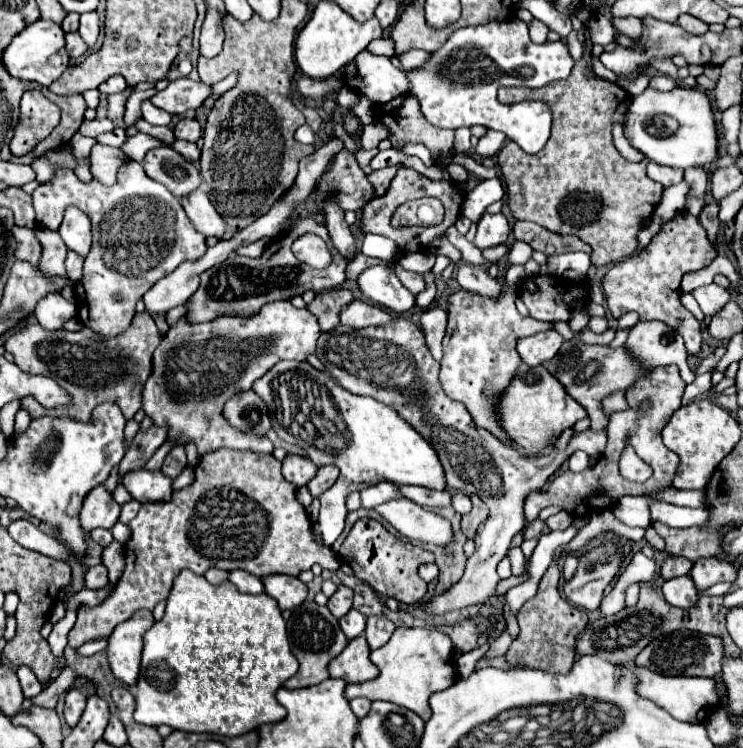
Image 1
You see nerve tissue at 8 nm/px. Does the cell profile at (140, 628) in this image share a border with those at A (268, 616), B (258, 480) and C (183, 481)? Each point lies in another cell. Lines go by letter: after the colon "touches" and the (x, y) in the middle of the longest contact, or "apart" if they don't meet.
A: touches (141, 652)
B: touches (128, 619)
C: apart

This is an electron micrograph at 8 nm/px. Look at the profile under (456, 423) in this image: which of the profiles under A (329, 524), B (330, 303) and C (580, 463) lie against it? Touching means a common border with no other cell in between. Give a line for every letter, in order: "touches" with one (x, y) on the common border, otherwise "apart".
A: touches (403, 420)
B: touches (330, 329)
C: touches (582, 451)

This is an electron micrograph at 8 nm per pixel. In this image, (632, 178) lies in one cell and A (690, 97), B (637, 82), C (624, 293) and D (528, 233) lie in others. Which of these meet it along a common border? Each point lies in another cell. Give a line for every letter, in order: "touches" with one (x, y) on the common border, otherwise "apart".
A: touches (626, 111)
B: touches (624, 89)
C: touches (626, 257)
D: touches (557, 233)

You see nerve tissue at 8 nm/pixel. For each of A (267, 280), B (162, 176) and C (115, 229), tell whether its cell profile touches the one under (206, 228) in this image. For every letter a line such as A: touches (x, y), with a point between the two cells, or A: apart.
A: apart
B: touches (190, 192)
C: touches (190, 219)

